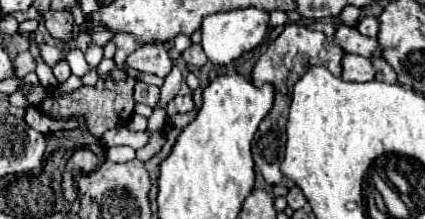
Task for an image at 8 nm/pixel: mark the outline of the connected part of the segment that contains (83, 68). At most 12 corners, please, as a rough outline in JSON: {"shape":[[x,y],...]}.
{"shape":[[80,50],[68,52],[66,60],[74,76],[90,70]]}

